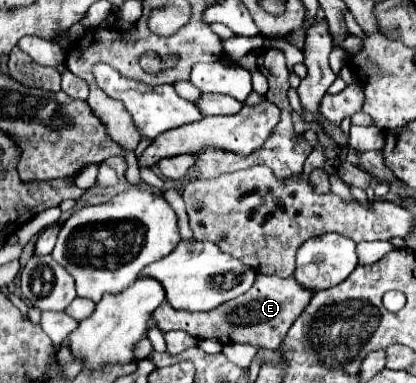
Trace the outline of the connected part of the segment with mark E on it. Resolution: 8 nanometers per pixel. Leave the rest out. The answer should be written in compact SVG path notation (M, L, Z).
M258 274L256 284L246 294L242 294L234 300L228 300L214 310L180 312L180 310L172 308L168 302L162 302L154 310L152 316L156 318L158 328L162 332L184 330L198 340L216 338L222 344L240 342L240 344L250 344L250 346L256 346L256 348L276 350L282 344L288 328L294 324L294 320L300 316L300 312L304 312L304 308L310 304L312 296L314 296L314 292L308 292L308 288L300 288L300 284L296 284L296 278L280 278L280 276Z

